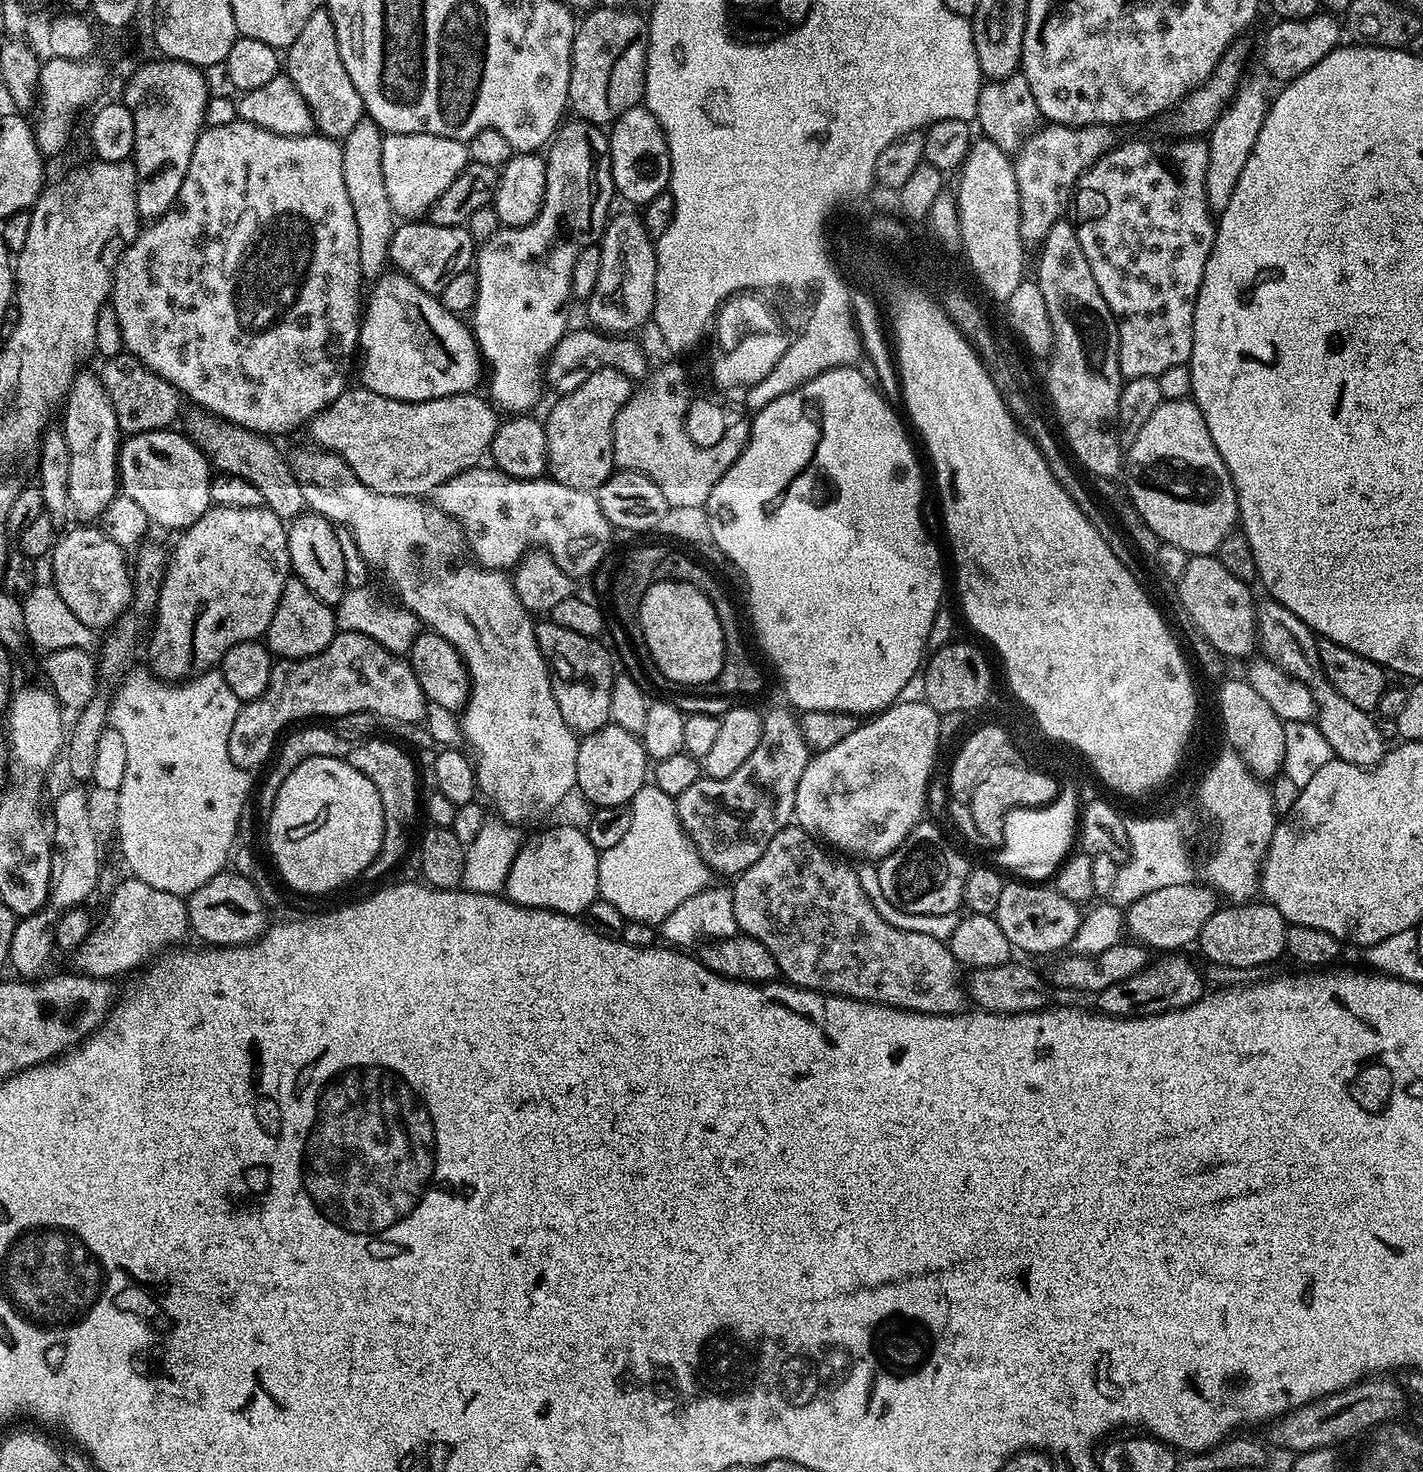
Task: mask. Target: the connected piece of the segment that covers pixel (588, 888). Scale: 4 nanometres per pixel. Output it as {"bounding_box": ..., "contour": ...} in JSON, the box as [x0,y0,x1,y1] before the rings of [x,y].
{"bounding_box":[502,824,600,917],"contour":[[[560,824],[523,841],[510,866],[502,892],[513,904],[541,908],[579,917],[599,897],[598,862],[600,852],[591,845],[583,827]]]}

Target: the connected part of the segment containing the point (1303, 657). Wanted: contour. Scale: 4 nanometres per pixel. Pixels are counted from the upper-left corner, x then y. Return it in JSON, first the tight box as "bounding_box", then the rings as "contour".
{"bounding_box":[1256,598,1386,770],"contour":[[[1264,598],[1256,606],[1256,639],[1259,651],[1267,659],[1298,682],[1304,683],[1316,697],[1314,720],[1323,738],[1329,742],[1333,757],[1365,770],[1379,764],[1386,751],[1384,735],[1369,713],[1358,710],[1354,702],[1346,702],[1346,698],[1342,698],[1342,694],[1338,694],[1338,690],[1334,690],[1334,686],[1325,678],[1316,649],[1317,637],[1312,629],[1277,600]]]}

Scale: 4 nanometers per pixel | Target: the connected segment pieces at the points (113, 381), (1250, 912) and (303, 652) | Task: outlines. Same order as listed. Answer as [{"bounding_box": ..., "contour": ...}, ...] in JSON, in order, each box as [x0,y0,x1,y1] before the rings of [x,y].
[{"bounding_box":[98,354,182,433],"contour":[[[131,354],[110,356],[103,363],[104,369],[99,369],[98,375],[114,406],[121,433],[156,432],[159,428],[175,425],[172,423],[180,412],[182,401],[182,394],[175,386],[151,372],[137,356]]]},{"bounding_box":[1198,902,1288,968],"contour":[[[1245,902],[1235,906],[1217,907],[1200,931],[1198,947],[1213,965],[1222,968],[1259,968],[1272,964],[1285,955],[1288,924],[1282,913],[1267,902]]]},{"bounding_box":[266,578,337,660],"contour":[[[290,578],[286,586],[282,586],[278,610],[274,610],[274,618],[270,618],[266,643],[273,657],[280,660],[305,660],[308,656],[324,652],[337,631],[337,613],[329,605],[323,604],[317,596],[310,594],[310,589],[301,580]]]}]

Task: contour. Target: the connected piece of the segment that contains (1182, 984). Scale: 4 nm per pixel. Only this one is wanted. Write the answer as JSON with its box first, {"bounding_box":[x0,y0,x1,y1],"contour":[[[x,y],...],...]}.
{"bounding_box":[1095,954,1205,1016],"contour":[[[1164,954],[1160,961],[1149,963],[1138,974],[1125,980],[1123,984],[1115,984],[1106,990],[1095,993],[1095,1007],[1105,1016],[1156,1016],[1160,1012],[1169,1012],[1171,1008],[1185,1008],[1200,1001],[1205,995],[1205,981],[1196,977],[1196,972],[1184,960],[1179,960],[1179,955]]]}

